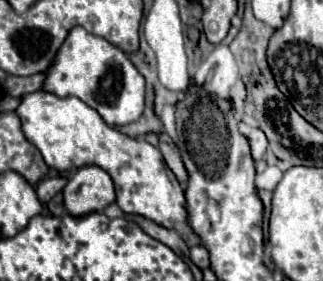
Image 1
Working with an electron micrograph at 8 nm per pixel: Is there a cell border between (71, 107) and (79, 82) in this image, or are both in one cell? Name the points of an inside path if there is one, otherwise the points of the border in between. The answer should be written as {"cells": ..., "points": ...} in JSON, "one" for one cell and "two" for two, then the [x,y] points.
{"cells":"two","points":[[41,90],[61,98],[77,97],[80,101],[86,103],[88,107],[97,111],[98,115],[110,127],[118,127]]}

